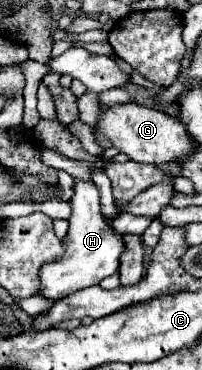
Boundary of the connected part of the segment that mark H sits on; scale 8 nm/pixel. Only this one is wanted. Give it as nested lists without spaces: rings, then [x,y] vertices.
[[[75,178],[73,196],[71,196],[73,214],[69,218],[69,234],[65,236],[67,250],[57,262],[49,262],[41,266],[41,290],[39,294],[45,298],[63,298],[77,290],[99,284],[103,278],[115,274],[119,270],[121,254],[125,252],[123,236],[117,234],[109,224],[105,224],[99,210],[99,190],[91,180]]]

